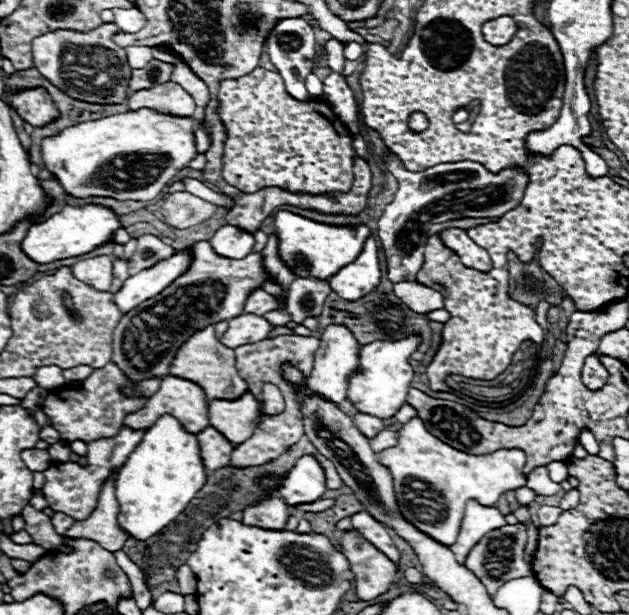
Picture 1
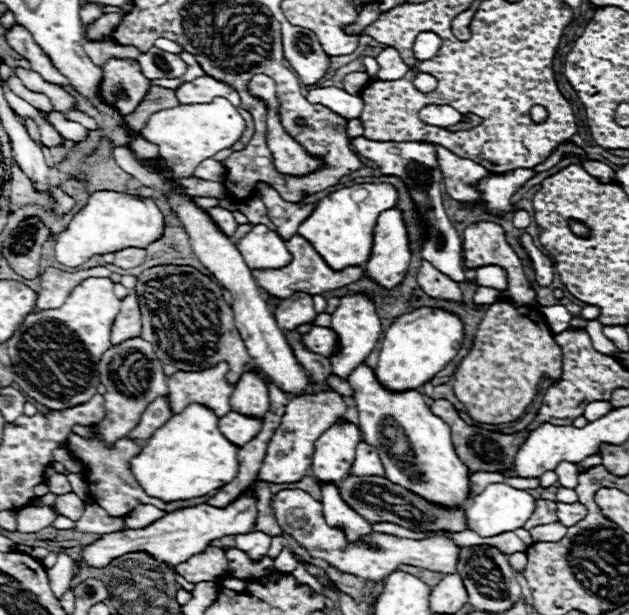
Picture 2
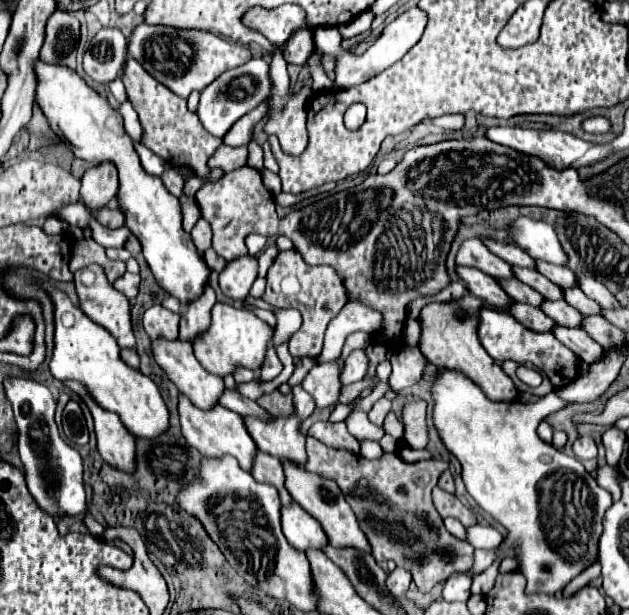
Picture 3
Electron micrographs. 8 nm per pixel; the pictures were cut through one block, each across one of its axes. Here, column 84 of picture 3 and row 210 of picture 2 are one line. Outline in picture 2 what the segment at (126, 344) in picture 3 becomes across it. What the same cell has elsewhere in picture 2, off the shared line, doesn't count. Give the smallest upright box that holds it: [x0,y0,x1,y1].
[254,184,316,238]

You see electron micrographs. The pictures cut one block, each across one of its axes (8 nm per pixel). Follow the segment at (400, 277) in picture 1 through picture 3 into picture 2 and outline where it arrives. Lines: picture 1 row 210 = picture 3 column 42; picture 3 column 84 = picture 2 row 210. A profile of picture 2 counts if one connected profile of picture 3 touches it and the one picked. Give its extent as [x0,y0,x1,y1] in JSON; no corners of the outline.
[480,168,536,214]

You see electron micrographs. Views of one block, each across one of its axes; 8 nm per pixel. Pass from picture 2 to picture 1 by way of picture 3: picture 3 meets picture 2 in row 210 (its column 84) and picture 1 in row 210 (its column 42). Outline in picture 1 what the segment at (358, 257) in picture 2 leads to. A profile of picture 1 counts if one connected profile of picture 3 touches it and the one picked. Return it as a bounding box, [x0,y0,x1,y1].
[274,210,370,278]

